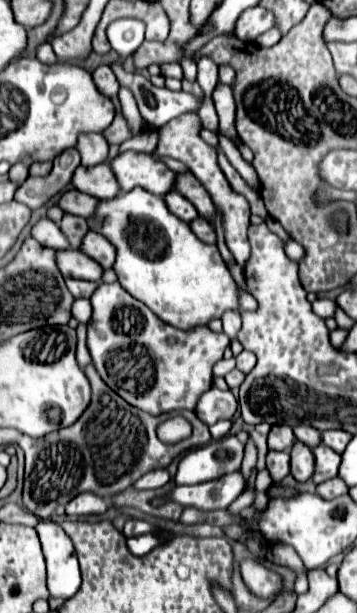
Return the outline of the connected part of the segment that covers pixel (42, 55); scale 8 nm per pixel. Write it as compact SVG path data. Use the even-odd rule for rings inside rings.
M46 42L46 46L38 46L36 58L42 60L44 64L56 64L58 62L58 58L56 58L56 54L54 54L54 50L52 50L52 46L48 42Z

